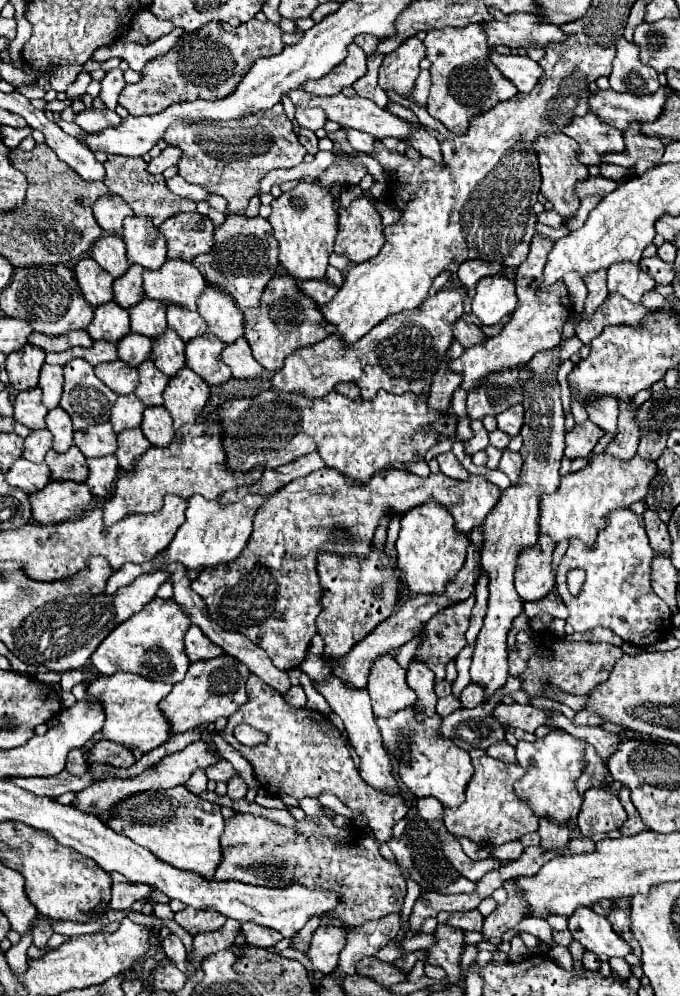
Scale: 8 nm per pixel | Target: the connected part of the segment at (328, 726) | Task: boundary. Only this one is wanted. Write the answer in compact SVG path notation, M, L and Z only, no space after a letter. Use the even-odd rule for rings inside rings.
M249 675L247 679L247 695L249 701L237 709L235 715L229 717L229 723L223 731L215 731L215 735L223 737L229 745L233 745L253 767L255 779L265 787L271 797L295 797L297 801L305 797L319 797L325 791L337 795L353 813L365 815L369 819L369 827L375 831L377 841L385 843L393 837L393 825L407 815L407 805L401 797L391 797L379 791L373 791L361 777L351 759L345 741L341 739L341 731L329 721L327 715L311 711L311 709L295 709L285 703L283 695L273 687L265 685L257 675ZM239 723L247 723L253 729L259 729L267 735L267 741L255 747L241 745L233 737L233 729Z

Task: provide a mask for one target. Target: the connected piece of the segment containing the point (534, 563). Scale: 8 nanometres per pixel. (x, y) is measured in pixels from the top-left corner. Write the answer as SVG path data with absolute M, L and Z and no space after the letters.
M539 537L537 545L519 555L515 571L515 589L523 601L539 601L555 589L551 573L551 553L555 543L549 537Z

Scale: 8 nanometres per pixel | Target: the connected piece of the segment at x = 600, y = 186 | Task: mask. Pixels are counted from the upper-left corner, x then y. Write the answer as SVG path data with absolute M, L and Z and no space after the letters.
M591 177L587 179L585 183L577 185L577 195L579 197L587 197L587 195L597 195L597 197L605 197L609 195L613 189L617 187L617 181L615 179L607 179L607 177Z

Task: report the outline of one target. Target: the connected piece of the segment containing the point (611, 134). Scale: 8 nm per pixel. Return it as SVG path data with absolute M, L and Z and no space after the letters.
M595 113L585 117L575 117L569 127L565 127L565 135L573 137L579 143L579 161L583 165L601 165L603 155L607 153L623 153L625 139L623 131L601 121Z

